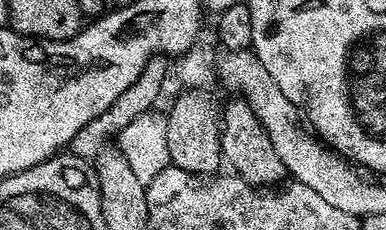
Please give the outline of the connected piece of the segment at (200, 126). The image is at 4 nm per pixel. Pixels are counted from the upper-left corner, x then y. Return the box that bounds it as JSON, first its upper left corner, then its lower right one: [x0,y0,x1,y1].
[166,89,222,177]

